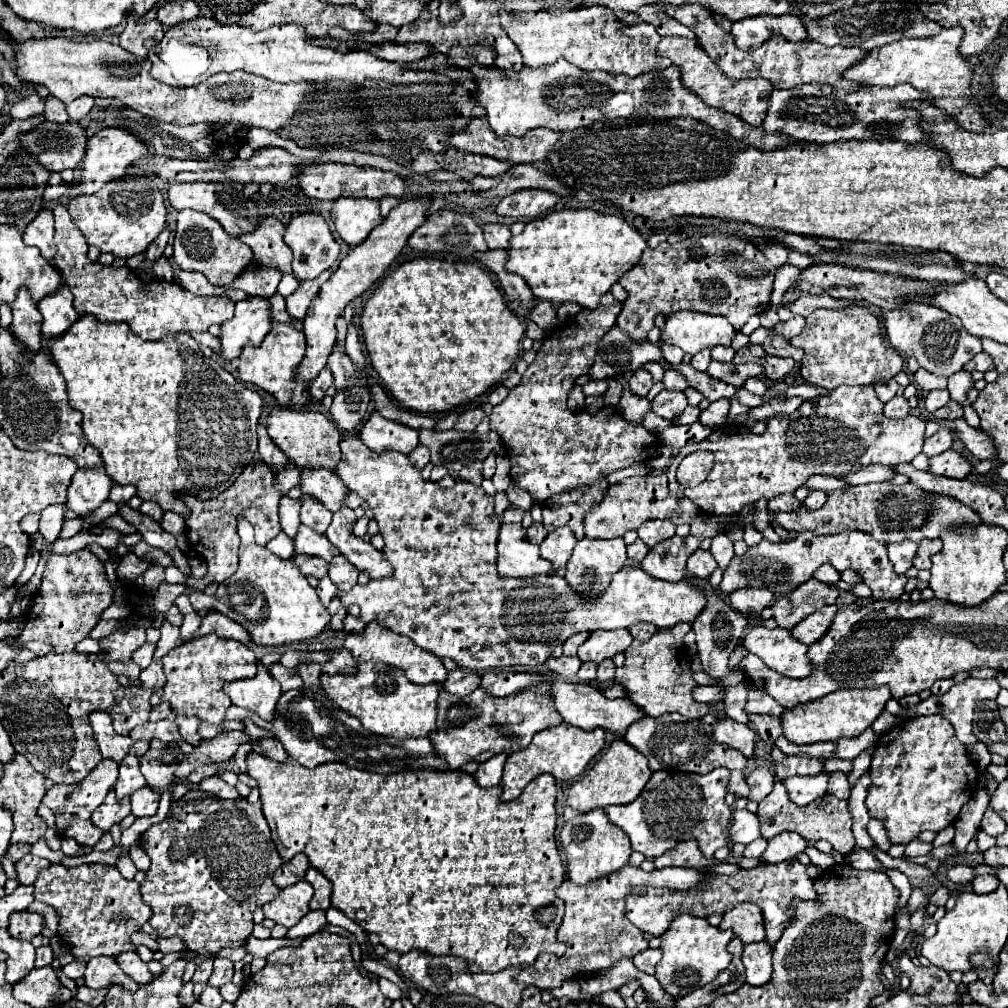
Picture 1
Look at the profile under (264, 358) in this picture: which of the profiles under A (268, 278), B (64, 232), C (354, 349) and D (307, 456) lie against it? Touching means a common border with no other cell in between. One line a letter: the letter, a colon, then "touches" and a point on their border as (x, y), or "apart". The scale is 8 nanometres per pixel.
A: apart
B: apart
C: apart
D: touches (289, 407)

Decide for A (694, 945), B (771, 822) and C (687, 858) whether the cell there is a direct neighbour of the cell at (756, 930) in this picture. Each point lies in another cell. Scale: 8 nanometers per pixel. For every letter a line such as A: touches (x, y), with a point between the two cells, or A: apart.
A: touches (727, 929)
B: apart
C: apart

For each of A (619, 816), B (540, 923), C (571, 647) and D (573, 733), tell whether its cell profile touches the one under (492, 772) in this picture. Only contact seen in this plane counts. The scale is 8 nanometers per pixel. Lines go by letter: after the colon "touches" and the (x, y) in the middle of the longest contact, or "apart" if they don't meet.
A: apart
B: touches (484, 786)
C: apart
D: touches (502, 770)

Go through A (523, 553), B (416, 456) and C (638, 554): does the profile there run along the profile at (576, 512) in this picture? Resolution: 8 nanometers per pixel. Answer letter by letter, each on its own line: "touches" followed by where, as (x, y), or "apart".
A: apart
B: apart
C: apart

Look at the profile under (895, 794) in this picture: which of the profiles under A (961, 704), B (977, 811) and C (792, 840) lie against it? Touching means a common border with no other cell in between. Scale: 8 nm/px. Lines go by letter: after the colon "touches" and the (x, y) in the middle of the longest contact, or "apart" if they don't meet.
A: touches (950, 723)
B: touches (965, 804)
C: apart

